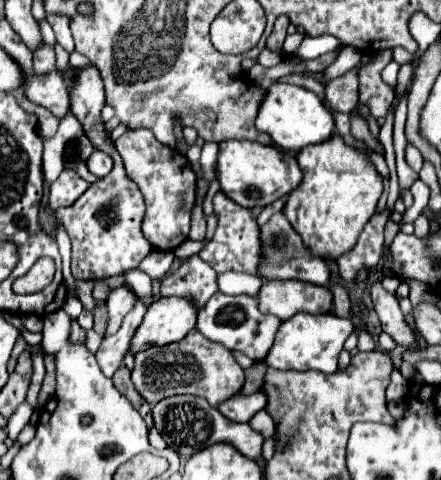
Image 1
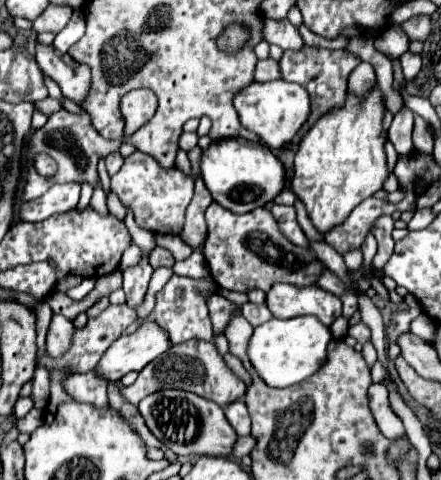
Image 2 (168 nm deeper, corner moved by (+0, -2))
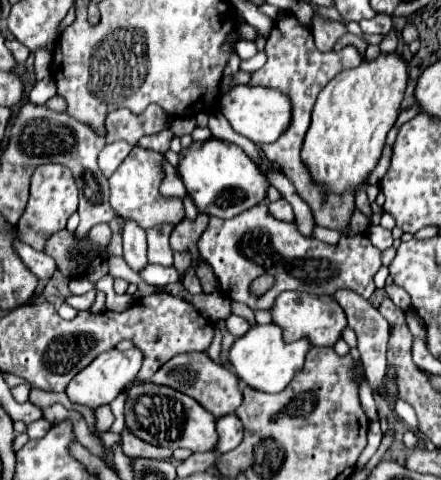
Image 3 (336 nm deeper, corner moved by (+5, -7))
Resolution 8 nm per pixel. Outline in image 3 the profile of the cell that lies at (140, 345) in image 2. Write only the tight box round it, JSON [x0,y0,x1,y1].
[67,347,141,409]

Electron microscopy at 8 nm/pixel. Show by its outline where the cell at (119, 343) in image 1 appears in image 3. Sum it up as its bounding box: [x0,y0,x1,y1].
[123,219,147,273]

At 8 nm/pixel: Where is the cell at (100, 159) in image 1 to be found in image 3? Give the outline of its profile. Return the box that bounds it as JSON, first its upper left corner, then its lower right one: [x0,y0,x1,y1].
[99,141,131,177]

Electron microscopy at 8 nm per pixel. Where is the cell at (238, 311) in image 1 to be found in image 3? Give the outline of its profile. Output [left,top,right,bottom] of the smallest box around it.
[225,315,251,337]

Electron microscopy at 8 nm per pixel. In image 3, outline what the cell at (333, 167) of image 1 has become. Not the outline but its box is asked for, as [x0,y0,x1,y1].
[301,53,407,197]

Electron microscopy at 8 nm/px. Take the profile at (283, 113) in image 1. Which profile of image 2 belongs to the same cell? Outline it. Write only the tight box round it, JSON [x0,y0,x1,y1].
[234,80,310,150]

